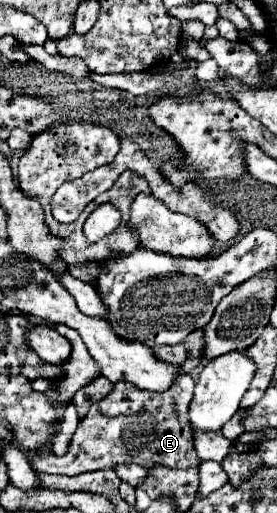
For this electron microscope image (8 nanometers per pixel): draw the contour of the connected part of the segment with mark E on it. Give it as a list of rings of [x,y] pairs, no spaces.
[[[181,374],[177,382],[167,390],[167,392],[149,392],[149,390],[137,390],[129,382],[117,382],[113,392],[103,398],[101,402],[93,404],[89,414],[79,422],[73,442],[69,446],[69,452],[65,456],[55,456],[55,454],[39,454],[29,460],[31,468],[37,472],[47,472],[47,474],[65,474],[65,476],[79,476],[83,472],[93,472],[93,470],[105,470],[113,468],[121,462],[129,464],[139,464],[149,470],[149,466],[167,466],[167,468],[189,468],[189,466],[199,466],[201,460],[197,458],[197,452],[193,448],[193,438],[191,438],[191,426],[187,422],[187,410],[189,402],[193,398],[193,378],[189,374]]]

